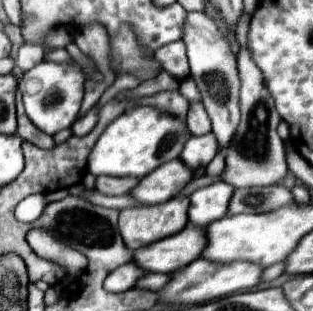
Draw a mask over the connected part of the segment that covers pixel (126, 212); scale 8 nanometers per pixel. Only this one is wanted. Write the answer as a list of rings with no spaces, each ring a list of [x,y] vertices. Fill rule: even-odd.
[[[178,195],[158,207],[122,209],[118,217],[118,229],[124,239],[124,245],[134,251],[146,245],[134,241],[154,243],[180,233],[188,225],[188,203],[188,195]]]

